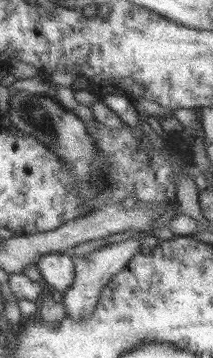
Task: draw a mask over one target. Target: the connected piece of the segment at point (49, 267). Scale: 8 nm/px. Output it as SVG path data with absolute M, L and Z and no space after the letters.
M69 253L43 254L38 260L39 273L53 288L65 292L75 280L75 266Z

